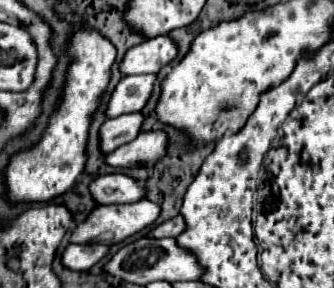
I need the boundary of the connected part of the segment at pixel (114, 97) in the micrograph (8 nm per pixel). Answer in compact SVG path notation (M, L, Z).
M156 75L122 77L110 95L110 101L106 107L106 117L118 117L124 113L140 111L152 93L154 79L156 79Z

